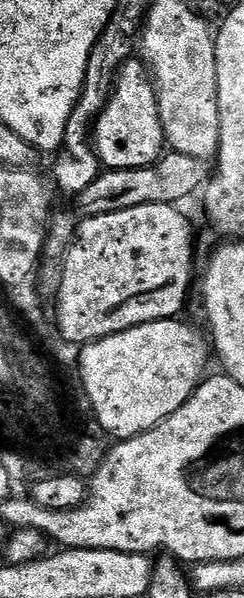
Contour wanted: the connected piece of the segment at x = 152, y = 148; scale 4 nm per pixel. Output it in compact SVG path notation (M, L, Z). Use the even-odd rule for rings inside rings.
M140 59L128 60L118 72L109 104L93 125L91 141L100 163L109 170L151 168L166 151L167 141L157 106L157 89Z

